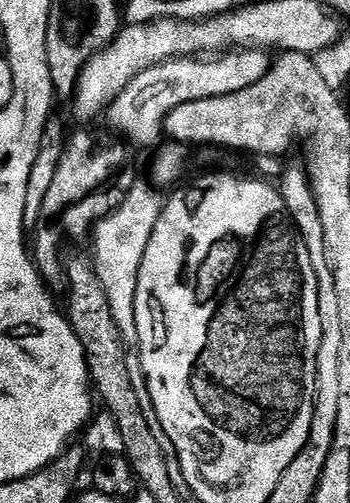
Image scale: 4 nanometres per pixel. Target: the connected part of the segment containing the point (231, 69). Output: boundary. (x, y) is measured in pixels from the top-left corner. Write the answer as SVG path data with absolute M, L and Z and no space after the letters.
M230 50L219 56L172 58L169 62L146 68L146 72L134 76L127 88L110 103L106 118L112 121L112 126L118 133L129 138L127 141L133 147L155 147L164 134L166 116L170 116L170 112L178 108L178 104L190 104L190 100L242 92L258 84L258 80L266 76L269 65L269 55L262 50Z

